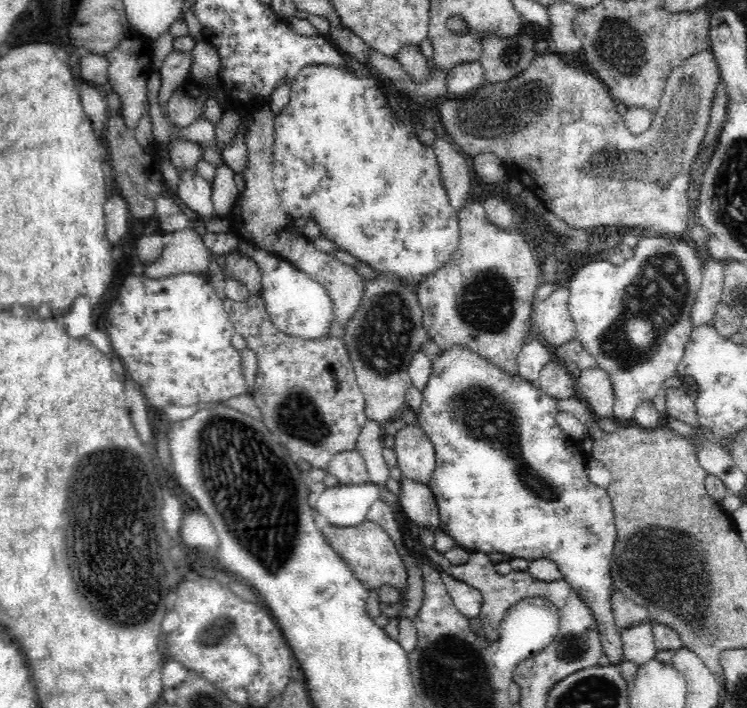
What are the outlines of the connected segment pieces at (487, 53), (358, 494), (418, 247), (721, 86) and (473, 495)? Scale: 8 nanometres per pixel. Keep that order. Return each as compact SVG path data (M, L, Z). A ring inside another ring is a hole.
M492 34L484 36L480 40L480 64L486 84L506 82L520 76L538 56L534 44L536 40L530 34L520 34L516 38L498 38Z
M388 478L384 484L360 484L360 486L336 486L320 490L318 496L312 498L314 514L322 514L328 518L330 526L336 528L352 528L366 520L368 510L380 498L382 490L390 490L396 496L402 494L402 484L398 480Z
M310 64L298 72L290 88L290 104L274 120L272 154L272 180L284 210L294 220L304 216L318 222L322 238L332 240L382 276L396 276L418 288L426 276L448 264L460 244L458 210L450 204L442 184L434 148L424 146L416 132L396 118L374 78L356 64L346 68Z
M720 76L716 96L714 96L714 104L712 104L712 116L710 116L708 132L706 132L702 148L700 148L700 152L698 152L698 156L692 164L690 174L704 174L704 168L706 168L706 164L710 164L714 148L718 146L720 132L722 132L726 120L728 120L728 90L726 90L726 82Z
M454 346L446 352L440 352L438 358L434 360L434 370L432 370L432 378L430 384L422 390L422 406L420 406L420 416L418 416L418 426L428 434L430 442L436 448L436 468L430 480L430 488L434 492L436 498L436 506L440 510L440 530L446 532L448 536L452 536L458 544L458 548L464 548L468 552L484 552L484 554L506 554L510 558L526 558L526 560L538 560L538 558L550 558L552 562L558 564L562 578L572 586L574 592L578 592L582 596L582 600L590 606L590 612L596 618L596 628L600 632L600 640L604 646L604 654L608 658L608 664L612 664L614 668L620 668L620 664L626 660L624 656L624 642L622 642L622 634L620 628L616 628L614 622L614 612L612 612L612 604L610 598L614 594L614 580L612 580L612 556L614 556L614 548L616 548L616 518L614 518L614 506L612 506L612 498L608 494L606 488L598 488L596 484L590 482L588 472L586 472L586 456L582 454L582 446L568 438L568 434L564 434L556 422L556 414L558 414L558 406L556 400L548 394L542 392L540 384L530 384L522 378L516 376L508 376L506 372L494 368L492 362L484 360L482 356L478 356L476 352L470 352L468 348L462 346Z

